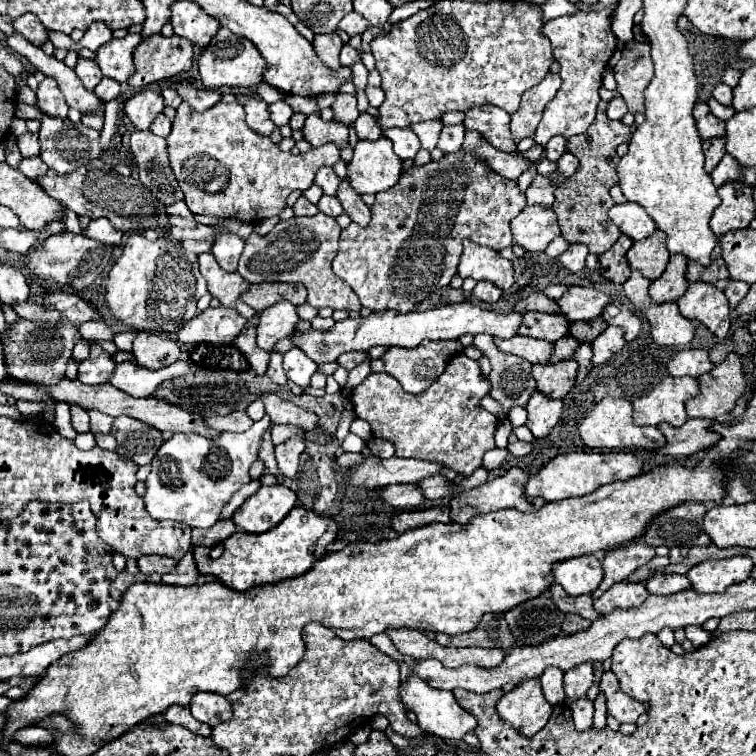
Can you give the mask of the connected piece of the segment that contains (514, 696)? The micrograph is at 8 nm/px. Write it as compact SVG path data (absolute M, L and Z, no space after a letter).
M539 678L523 680L497 702L499 716L525 736L533 736L547 724L551 708L543 696Z

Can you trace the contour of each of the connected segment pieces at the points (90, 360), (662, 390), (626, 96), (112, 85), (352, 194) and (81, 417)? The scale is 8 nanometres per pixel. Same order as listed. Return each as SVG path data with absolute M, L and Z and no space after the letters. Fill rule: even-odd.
M91 342L91 352L85 358L85 362L81 362L79 368L79 380L83 384L93 384L93 386L105 384L111 378L113 368L115 368L113 358L99 344Z
M667 376L651 392L633 400L633 422L639 426L669 422L671 426L683 426L687 420L685 400L699 392L695 378L671 378Z
M627 42L621 54L621 60L613 68L617 80L617 94L627 102L631 114L645 110L643 92L649 86L653 72L651 62L651 44L649 42Z
M103 78L101 84L97 84L95 94L97 94L103 102L109 102L109 100L115 100L115 98L121 94L121 86L119 86L115 80Z
M347 180L341 182L341 186L339 186L339 190L337 190L337 198L339 198L339 202L343 204L345 214L347 214L353 222L357 222L359 226L367 226L367 224L369 224L369 220L371 220L371 210L369 210L369 206L361 200L361 196L351 188L351 184L349 184Z
M79 406L71 408L71 422L77 432L89 432L89 414L83 408Z

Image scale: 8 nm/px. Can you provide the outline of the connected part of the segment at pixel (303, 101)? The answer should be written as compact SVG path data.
M285 96L285 102L295 110L305 116L311 116L313 112L321 112L317 106L315 98L299 98L299 96Z

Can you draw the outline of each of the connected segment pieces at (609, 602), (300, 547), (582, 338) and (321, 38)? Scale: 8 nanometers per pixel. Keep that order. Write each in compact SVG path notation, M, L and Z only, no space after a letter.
M619 582L615 586L611 586L601 598L595 600L595 610L599 614L611 614L613 610L621 608L633 608L645 602L645 598L649 596L645 584L635 584L635 582Z
M293 508L277 528L271 528L263 534L249 534L249 532L233 532L223 542L223 554L217 560L209 558L209 548L195 546L193 558L197 564L199 574L215 576L225 586L233 590L249 590L257 584L273 584L285 578L301 576L311 568L315 560L319 560L327 552L327 544L335 542L337 538L337 524L331 518L319 516L317 512L309 512L305 508Z
M601 316L589 322L571 322L569 336L577 338L579 342L593 342L593 336L597 336L603 328L605 328L605 320L601 320Z
M331 32L331 34L315 34L313 38L313 48L317 52L317 56L323 60L325 66L337 70L341 66L339 62L339 50L341 50L343 42L341 38L337 36L337 32Z

